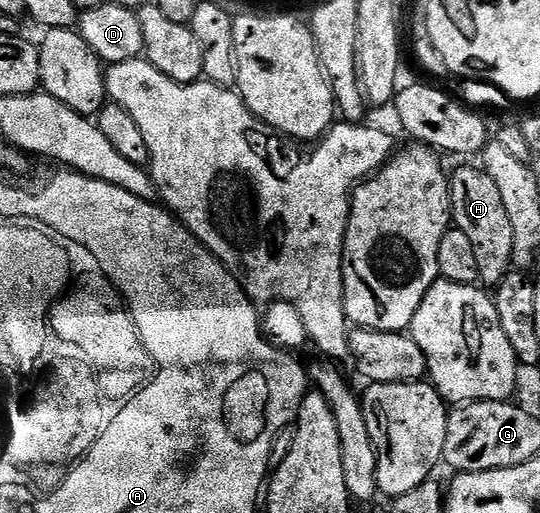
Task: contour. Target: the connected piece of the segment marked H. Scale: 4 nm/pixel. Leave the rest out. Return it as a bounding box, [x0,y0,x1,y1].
[450,167,513,287]

